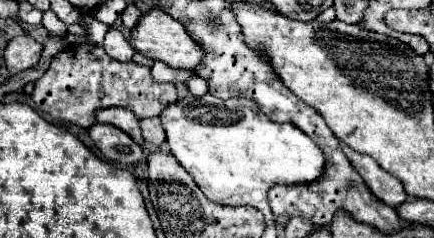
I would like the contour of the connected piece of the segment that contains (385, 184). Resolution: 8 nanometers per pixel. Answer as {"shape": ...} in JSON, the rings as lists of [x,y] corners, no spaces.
{"shape":[[[341,143],[341,147],[343,147],[343,153],[347,155],[347,159],[351,161],[351,165],[365,179],[367,187],[371,189],[371,193],[377,195],[377,199],[381,199],[385,205],[389,205],[393,209],[397,209],[401,203],[407,201],[407,193],[403,189],[403,183],[397,177],[389,175],[371,157],[353,151],[345,143]]]}

